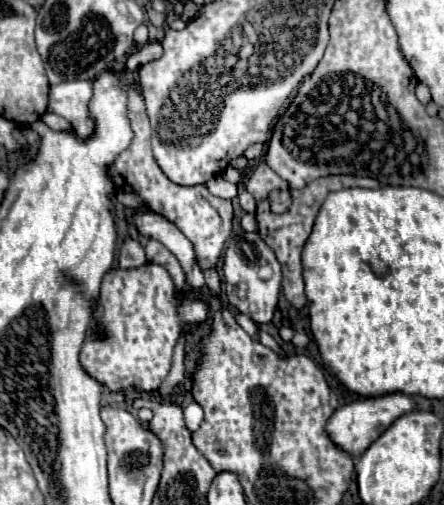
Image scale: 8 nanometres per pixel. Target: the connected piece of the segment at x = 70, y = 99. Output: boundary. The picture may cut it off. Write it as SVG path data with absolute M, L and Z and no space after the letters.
M76 80L56 84L56 88L50 88L50 94L52 94L52 102L48 102L50 112L66 118L74 126L78 136L92 134L92 120L88 120L88 100L92 96L90 82Z

